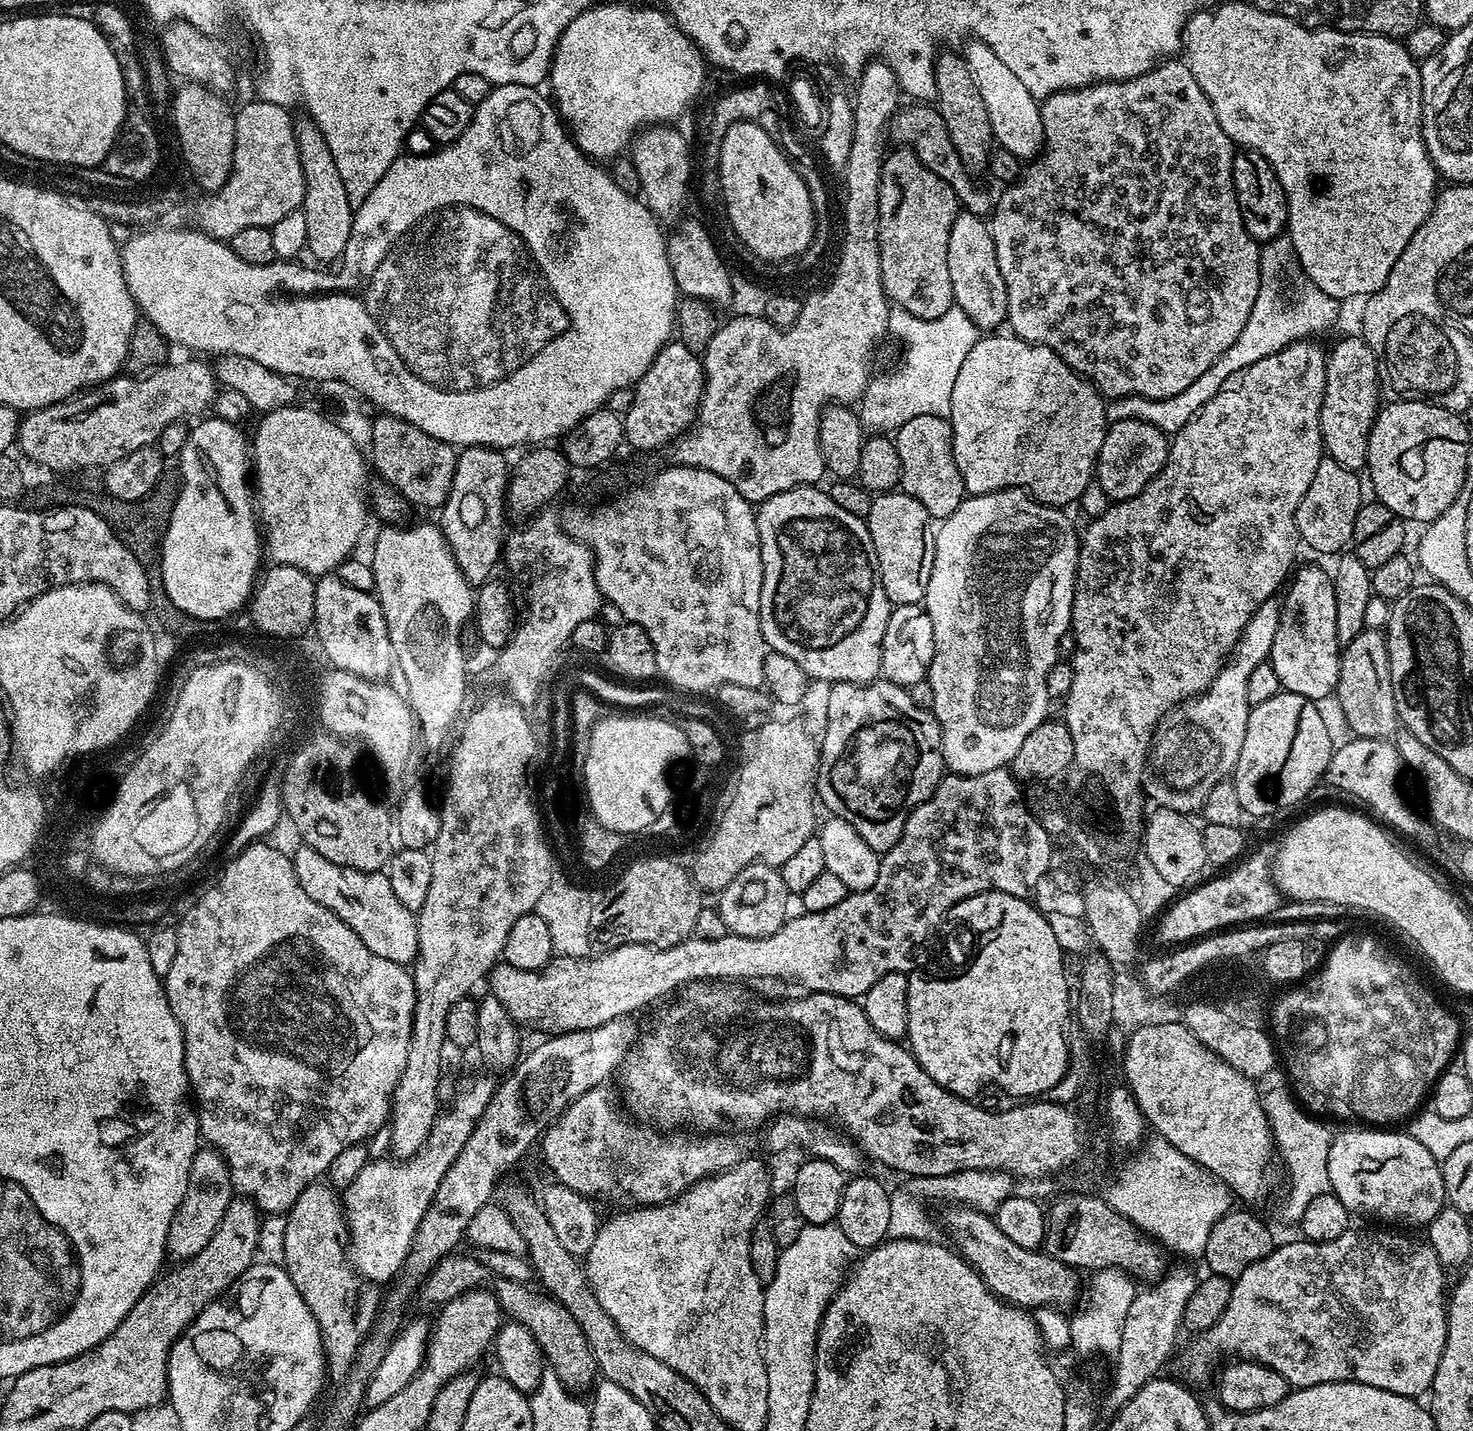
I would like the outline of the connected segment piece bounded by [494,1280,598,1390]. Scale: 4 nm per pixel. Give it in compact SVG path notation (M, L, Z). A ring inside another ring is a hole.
M500 1280L496 1288L494 1287L494 1295L499 1300L501 1309L507 1315L509 1312L512 1315L509 1317L515 1323L526 1326L526 1330L534 1334L547 1367L569 1390L580 1390L576 1388L584 1388L588 1383L591 1385L597 1379L598 1369L578 1322L570 1318L568 1311L557 1300L533 1288L527 1288L526 1285L519 1284L516 1280Z

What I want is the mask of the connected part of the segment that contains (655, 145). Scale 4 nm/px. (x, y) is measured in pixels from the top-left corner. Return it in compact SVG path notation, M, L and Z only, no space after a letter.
M649 126L635 137L630 148L632 164L636 167L637 178L640 179L639 195L660 222L676 222L685 215L684 203L688 200L688 183L691 180L693 183L694 180L694 156L692 160L692 152L688 149L683 134L675 132L674 129L672 126Z

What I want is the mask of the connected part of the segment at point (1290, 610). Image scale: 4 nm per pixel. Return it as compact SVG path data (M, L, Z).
M1299 568L1295 569L1287 585L1288 594L1280 608L1278 634L1274 634L1270 663L1278 674L1283 691L1302 694L1307 700L1321 702L1320 700L1326 699L1328 695L1331 697L1337 691L1339 682L1342 645L1338 638L1338 609L1334 606L1331 575L1327 571L1324 573L1320 568Z

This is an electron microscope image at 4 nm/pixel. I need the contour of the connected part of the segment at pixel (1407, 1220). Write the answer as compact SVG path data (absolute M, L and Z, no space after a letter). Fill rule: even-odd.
M1356 1126L1353 1132L1336 1132L1332 1137L1332 1145L1330 1146L1330 1154L1328 1155L1328 1177L1330 1178L1330 1191L1333 1196L1337 1196L1342 1202L1342 1206L1348 1208L1349 1213L1360 1216L1373 1216L1376 1220L1401 1220L1404 1224L1420 1224L1426 1226L1436 1215L1446 1207L1446 1197L1444 1194L1444 1183L1442 1182L1442 1174L1440 1173L1441 1161L1434 1158L1434 1154L1430 1154L1430 1150L1426 1150L1426 1146L1422 1146L1422 1142L1414 1142L1414 1138L1409 1136L1404 1130L1373 1130L1368 1126Z

